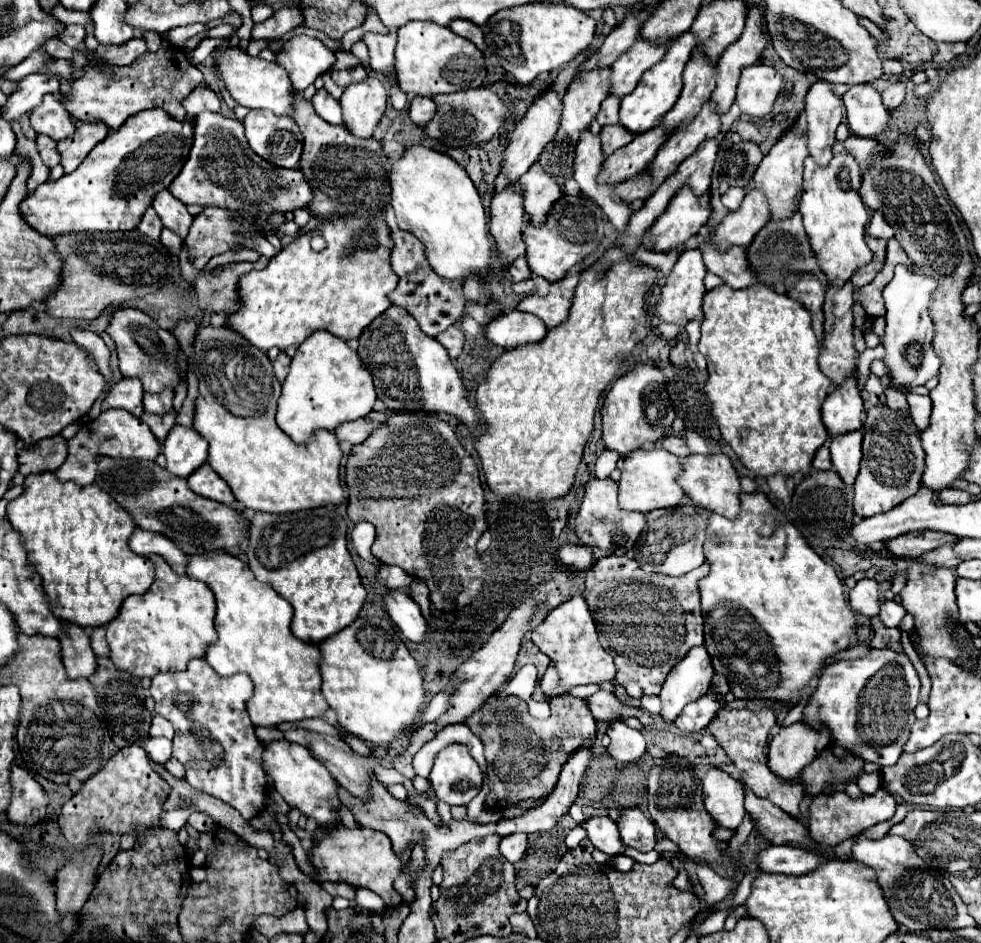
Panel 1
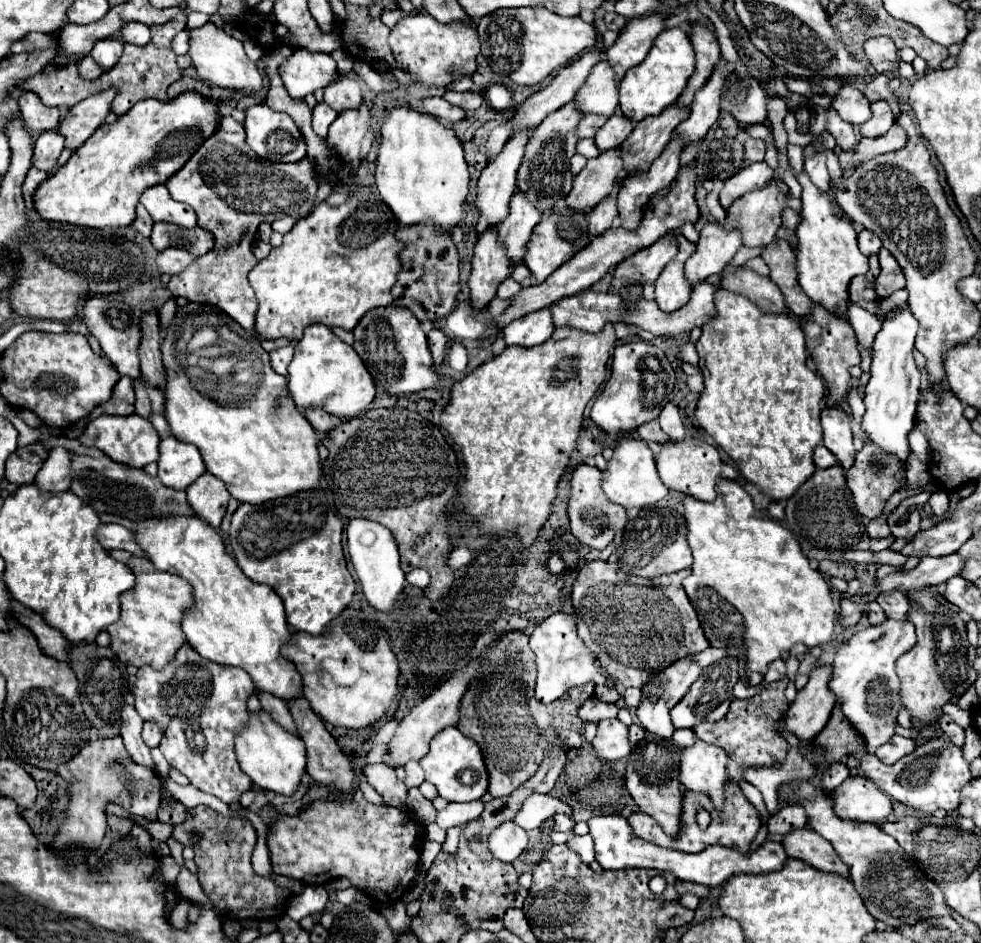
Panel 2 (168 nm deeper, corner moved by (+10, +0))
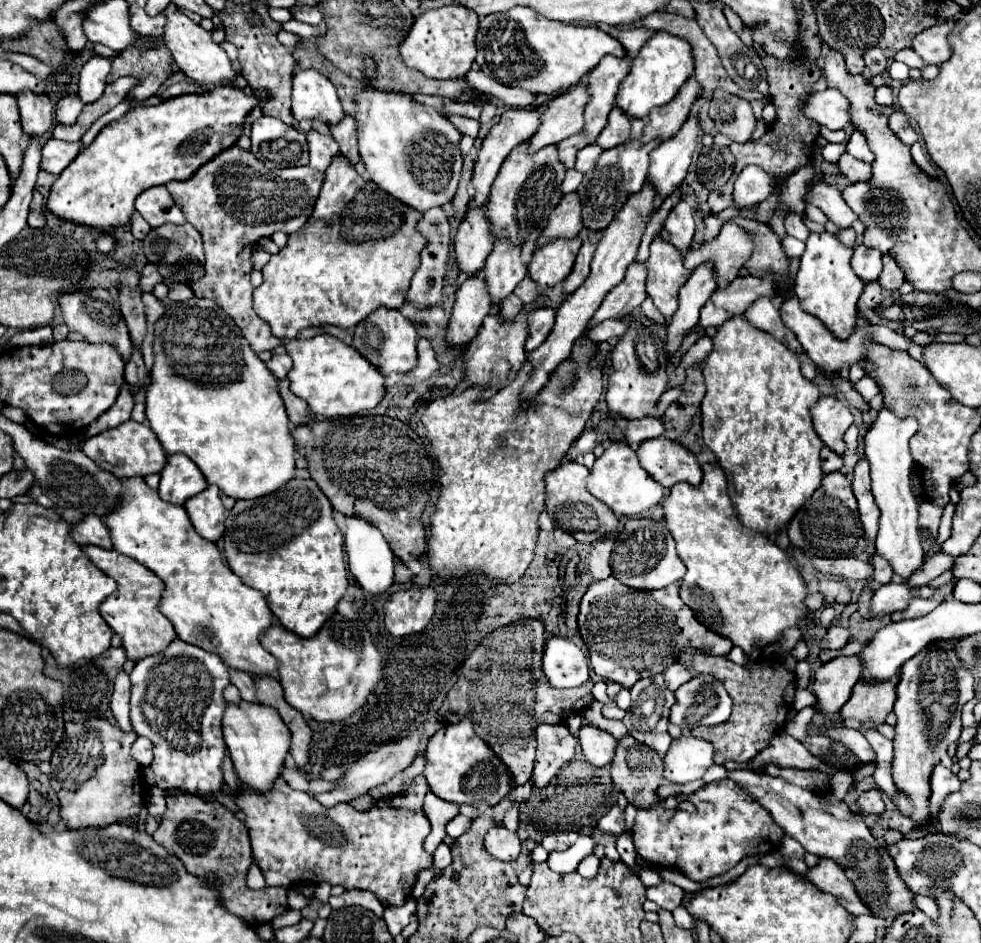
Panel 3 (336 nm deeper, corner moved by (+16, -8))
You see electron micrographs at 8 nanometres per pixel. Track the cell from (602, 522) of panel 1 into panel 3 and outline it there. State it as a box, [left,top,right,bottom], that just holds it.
[546,461,618,543]

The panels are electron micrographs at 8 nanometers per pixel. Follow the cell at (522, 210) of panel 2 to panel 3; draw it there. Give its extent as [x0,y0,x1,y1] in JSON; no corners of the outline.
[484,241,528,315]

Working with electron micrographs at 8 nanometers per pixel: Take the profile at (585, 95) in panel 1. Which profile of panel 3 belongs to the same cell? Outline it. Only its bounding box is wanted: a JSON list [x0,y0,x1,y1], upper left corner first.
[486,143,566,247]

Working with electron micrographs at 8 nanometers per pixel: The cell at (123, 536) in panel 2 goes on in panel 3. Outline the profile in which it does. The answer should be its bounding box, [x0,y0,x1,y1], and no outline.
[70,515,112,549]

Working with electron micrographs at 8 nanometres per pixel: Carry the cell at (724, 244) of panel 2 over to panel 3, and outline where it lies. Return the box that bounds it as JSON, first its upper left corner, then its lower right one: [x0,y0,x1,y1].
[668,263,716,359]

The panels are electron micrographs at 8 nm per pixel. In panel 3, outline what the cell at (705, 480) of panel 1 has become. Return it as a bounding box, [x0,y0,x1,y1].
[636,435,702,487]

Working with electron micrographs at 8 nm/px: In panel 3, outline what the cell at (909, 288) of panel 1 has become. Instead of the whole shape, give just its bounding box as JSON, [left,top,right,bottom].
[864,407,924,579]

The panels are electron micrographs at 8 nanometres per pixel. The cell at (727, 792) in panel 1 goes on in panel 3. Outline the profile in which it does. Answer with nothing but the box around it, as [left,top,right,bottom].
[664,735,714,783]

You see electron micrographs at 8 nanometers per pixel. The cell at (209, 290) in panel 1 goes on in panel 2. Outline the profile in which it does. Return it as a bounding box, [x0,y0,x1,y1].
[166,115,318,331]

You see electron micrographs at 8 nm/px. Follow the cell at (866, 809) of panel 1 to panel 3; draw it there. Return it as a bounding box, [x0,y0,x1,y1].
[858,789,884,815]

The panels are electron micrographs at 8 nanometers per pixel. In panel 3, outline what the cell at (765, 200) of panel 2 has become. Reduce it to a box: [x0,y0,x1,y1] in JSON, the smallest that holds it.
[684,221,752,289]

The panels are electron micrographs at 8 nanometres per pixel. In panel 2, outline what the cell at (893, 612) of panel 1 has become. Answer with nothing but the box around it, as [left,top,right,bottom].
[876,591,910,621]

